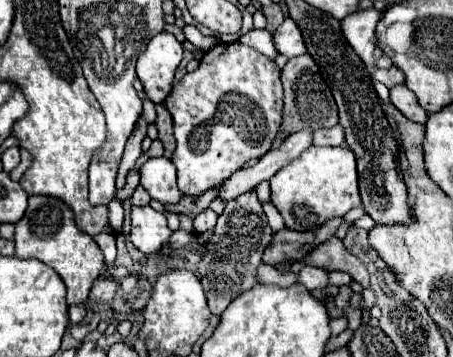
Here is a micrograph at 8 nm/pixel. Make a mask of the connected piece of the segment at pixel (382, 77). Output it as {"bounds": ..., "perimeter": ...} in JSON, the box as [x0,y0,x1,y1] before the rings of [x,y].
{"bounds":[373,66,405,88],"perimeter":[[[391,66],[391,68],[387,68],[387,70],[375,70],[375,72],[373,72],[373,78],[375,78],[377,82],[385,84],[387,88],[397,86],[397,84],[405,84],[405,74],[403,74],[403,70],[399,70],[397,66]]]}

